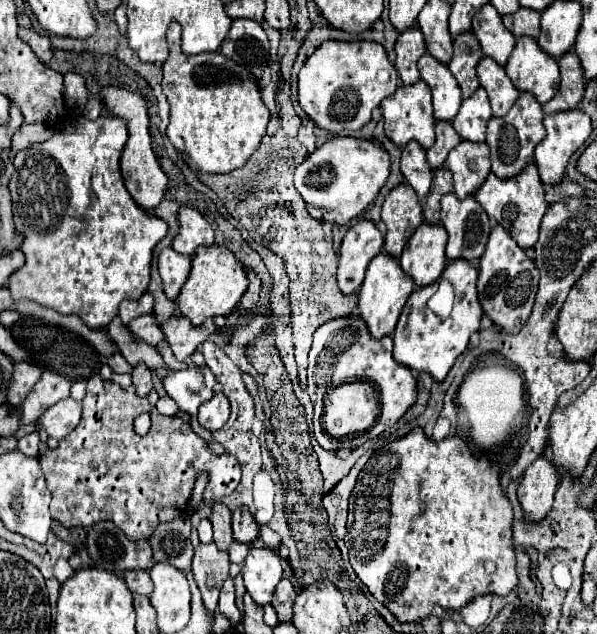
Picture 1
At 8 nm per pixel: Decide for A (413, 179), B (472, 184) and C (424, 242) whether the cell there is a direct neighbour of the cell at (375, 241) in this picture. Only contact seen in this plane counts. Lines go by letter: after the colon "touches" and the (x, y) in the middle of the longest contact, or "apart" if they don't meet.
A: apart
B: apart
C: apart

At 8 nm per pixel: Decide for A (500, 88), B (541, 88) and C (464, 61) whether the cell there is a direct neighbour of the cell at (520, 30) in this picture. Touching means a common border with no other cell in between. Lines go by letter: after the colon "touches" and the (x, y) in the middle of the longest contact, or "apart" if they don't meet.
A: apart
B: touches (527, 36)
C: apart

